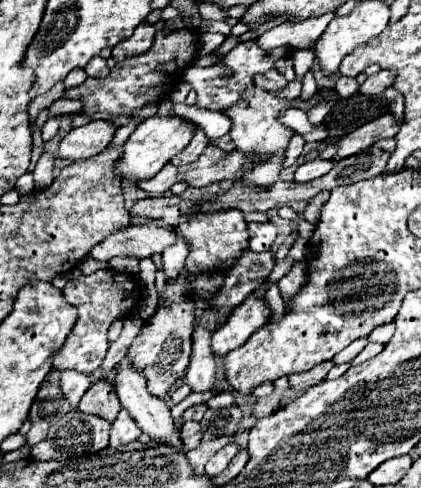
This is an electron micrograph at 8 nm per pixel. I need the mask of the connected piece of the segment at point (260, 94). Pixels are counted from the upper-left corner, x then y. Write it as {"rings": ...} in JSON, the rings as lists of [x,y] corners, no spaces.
{"rings":[[[298,79],[288,83],[278,93],[270,93],[270,91],[264,91],[264,89],[254,85],[254,87],[246,89],[242,93],[242,99],[234,107],[230,107],[230,111],[222,111],[232,121],[230,137],[236,145],[236,149],[242,151],[242,153],[252,153],[254,157],[262,159],[262,161],[256,163],[256,167],[250,173],[246,173],[238,181],[246,181],[246,183],[252,183],[252,185],[258,185],[258,187],[266,187],[266,185],[270,185],[278,179],[280,167],[282,167],[282,161],[284,161],[284,151],[286,151],[288,141],[292,137],[292,129],[282,125],[278,121],[278,117],[284,109],[288,109],[288,101],[292,101],[300,95],[300,89],[302,89],[302,83]]]}

